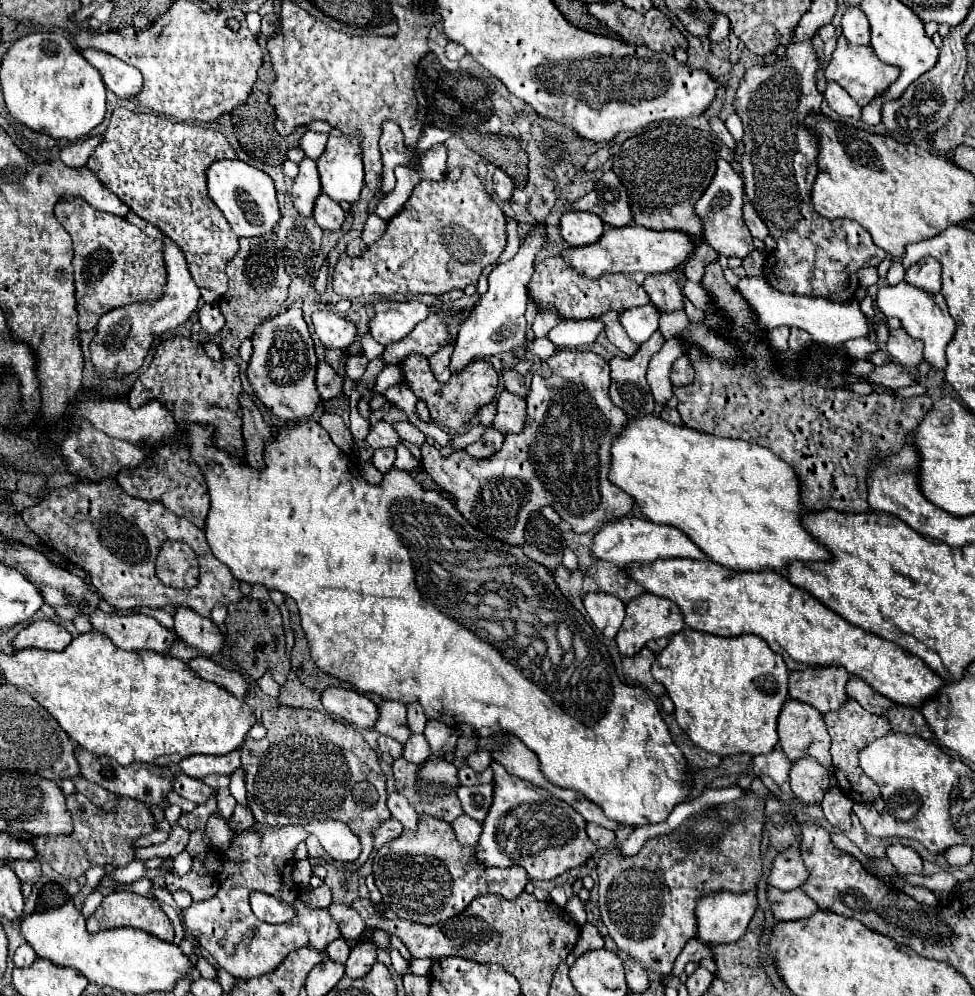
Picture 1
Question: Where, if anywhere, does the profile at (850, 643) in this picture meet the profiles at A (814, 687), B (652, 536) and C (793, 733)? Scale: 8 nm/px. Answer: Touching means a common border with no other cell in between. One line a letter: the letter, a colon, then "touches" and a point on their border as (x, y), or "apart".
A: touches (838, 665)
B: touches (666, 558)
C: apart

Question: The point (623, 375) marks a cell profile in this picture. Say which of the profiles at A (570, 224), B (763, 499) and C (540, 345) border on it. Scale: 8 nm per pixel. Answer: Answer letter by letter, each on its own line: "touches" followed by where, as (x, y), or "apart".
A: apart
B: touches (641, 416)
C: apart

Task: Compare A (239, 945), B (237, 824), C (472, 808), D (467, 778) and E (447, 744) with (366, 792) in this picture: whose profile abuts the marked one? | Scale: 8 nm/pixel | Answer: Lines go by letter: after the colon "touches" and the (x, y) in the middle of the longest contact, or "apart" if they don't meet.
A: touches (318, 821)
B: touches (252, 811)
C: apart
D: apart
E: apart

